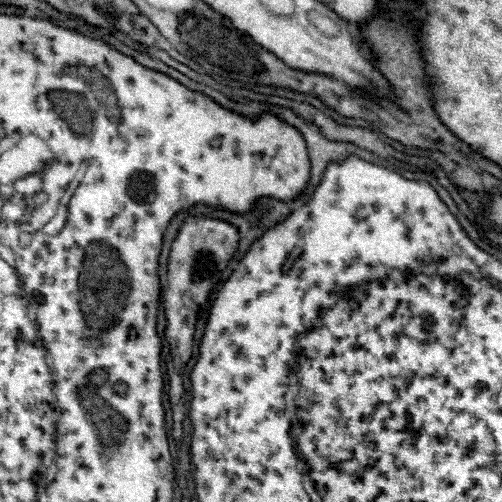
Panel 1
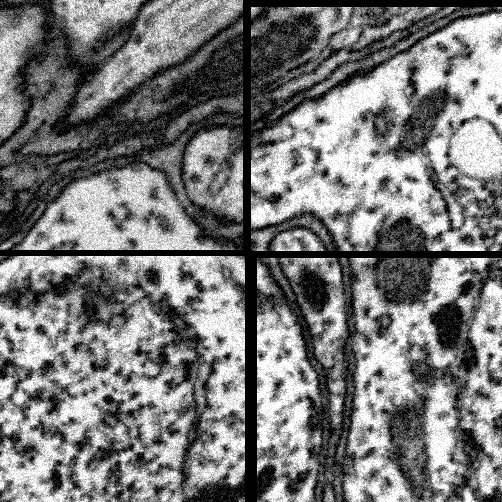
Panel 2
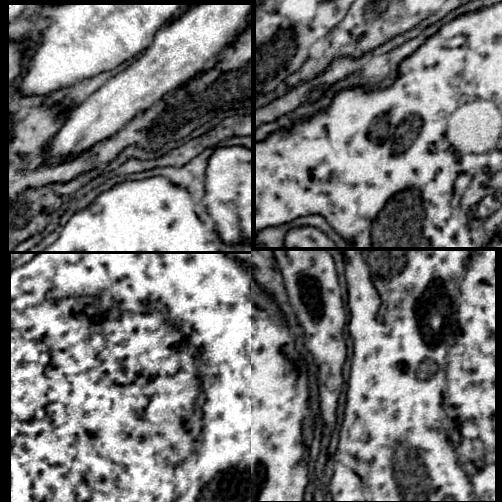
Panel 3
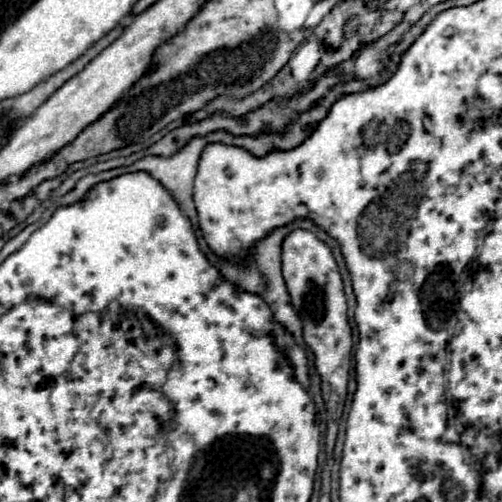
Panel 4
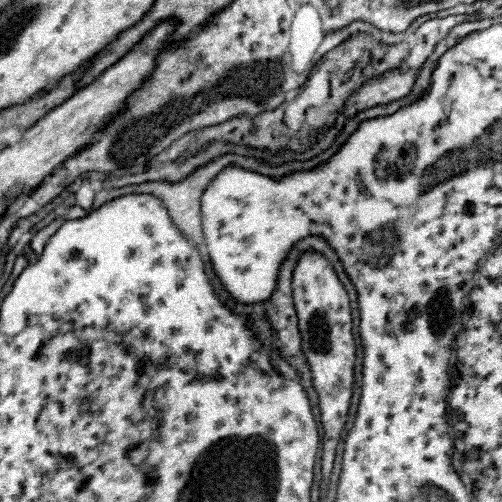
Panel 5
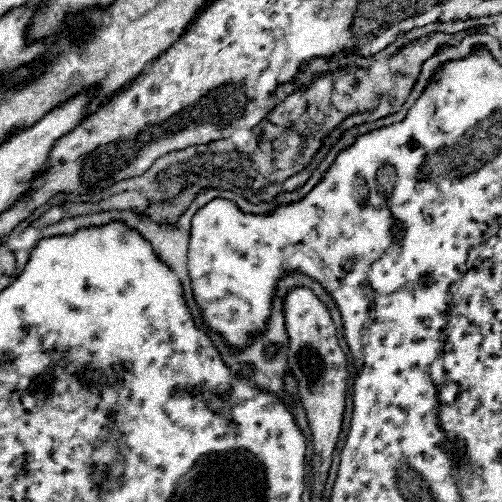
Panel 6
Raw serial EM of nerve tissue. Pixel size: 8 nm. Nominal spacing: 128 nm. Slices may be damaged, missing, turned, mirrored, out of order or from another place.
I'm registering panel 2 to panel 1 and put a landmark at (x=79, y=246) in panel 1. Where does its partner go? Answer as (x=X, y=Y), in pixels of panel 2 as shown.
(x=424, y=241)

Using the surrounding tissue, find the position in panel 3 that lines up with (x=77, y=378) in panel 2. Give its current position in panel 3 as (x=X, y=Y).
(x=91, y=375)

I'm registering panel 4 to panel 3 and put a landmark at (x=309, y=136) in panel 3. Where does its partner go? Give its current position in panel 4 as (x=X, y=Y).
(x=298, y=125)

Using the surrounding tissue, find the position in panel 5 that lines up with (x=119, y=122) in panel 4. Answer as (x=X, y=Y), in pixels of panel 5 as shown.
(x=130, y=130)

